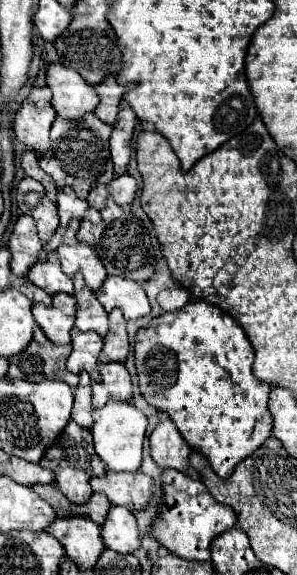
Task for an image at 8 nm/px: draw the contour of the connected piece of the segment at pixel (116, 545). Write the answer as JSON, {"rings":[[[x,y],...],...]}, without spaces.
{"rings":[[[123,506],[111,508],[111,514],[101,526],[101,536],[105,546],[119,554],[131,554],[141,546],[141,536],[135,516]]]}

